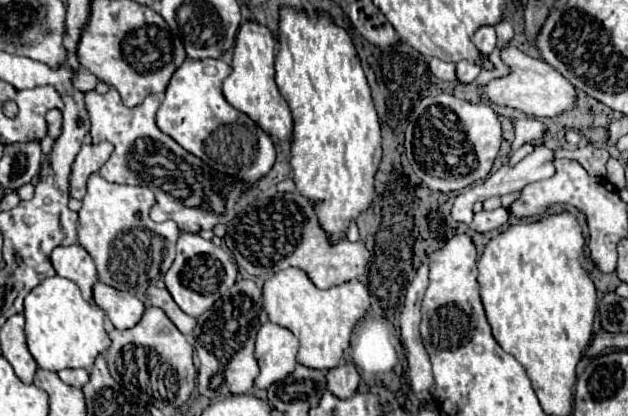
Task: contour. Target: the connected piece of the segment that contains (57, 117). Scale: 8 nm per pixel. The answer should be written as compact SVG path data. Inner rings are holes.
M51 110L49 114L47 114L47 124L49 124L49 136L55 140L59 134L61 134L61 122L63 122L63 118L61 118L61 112L59 110Z

